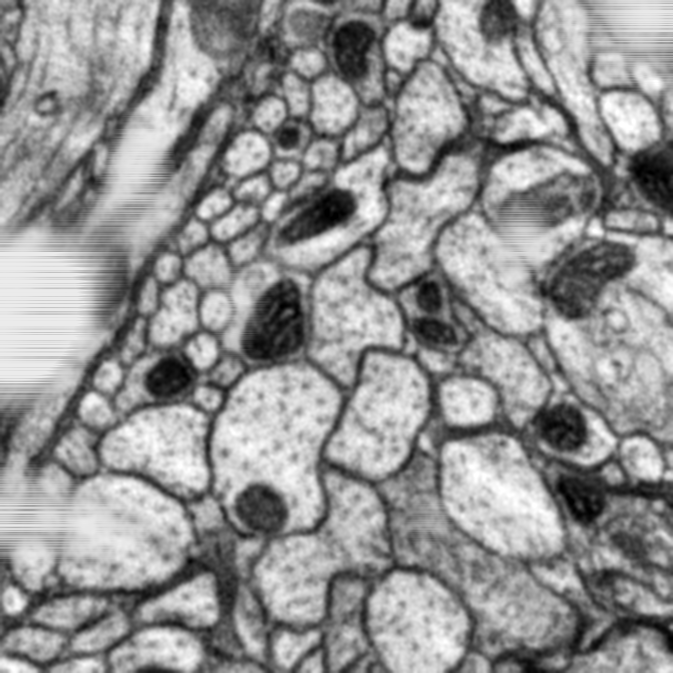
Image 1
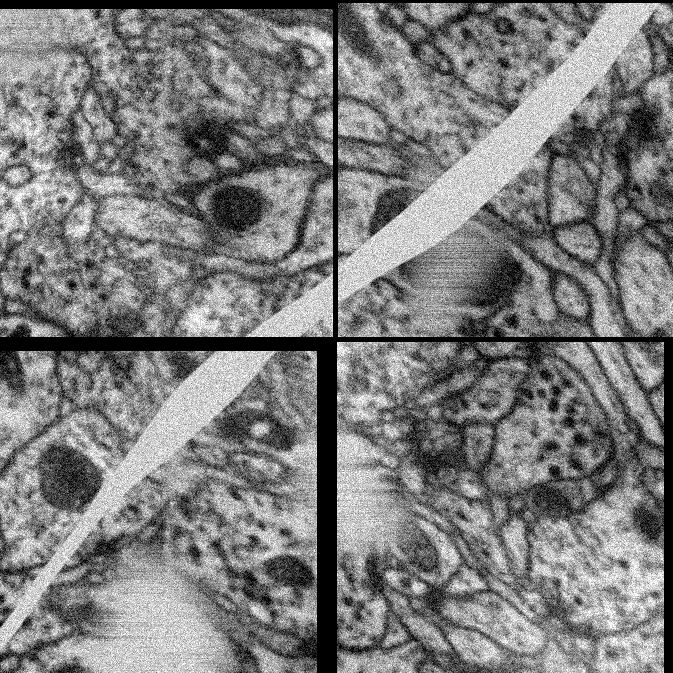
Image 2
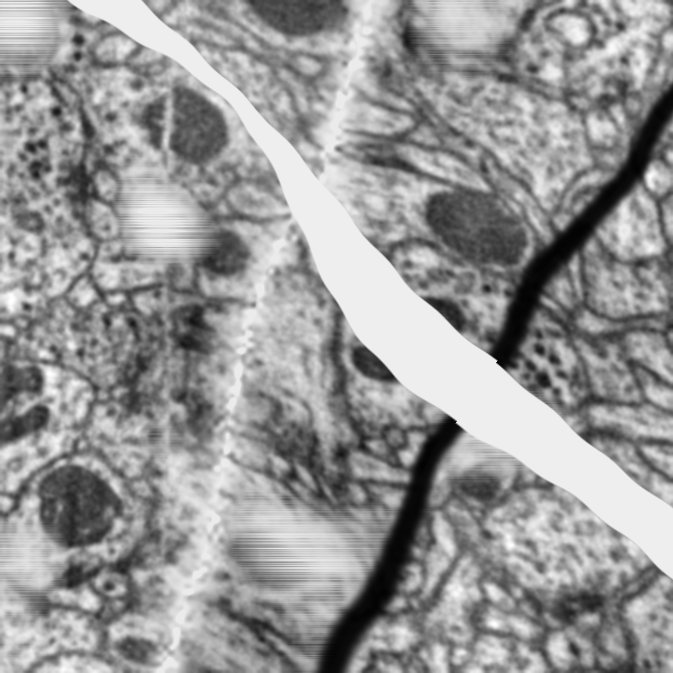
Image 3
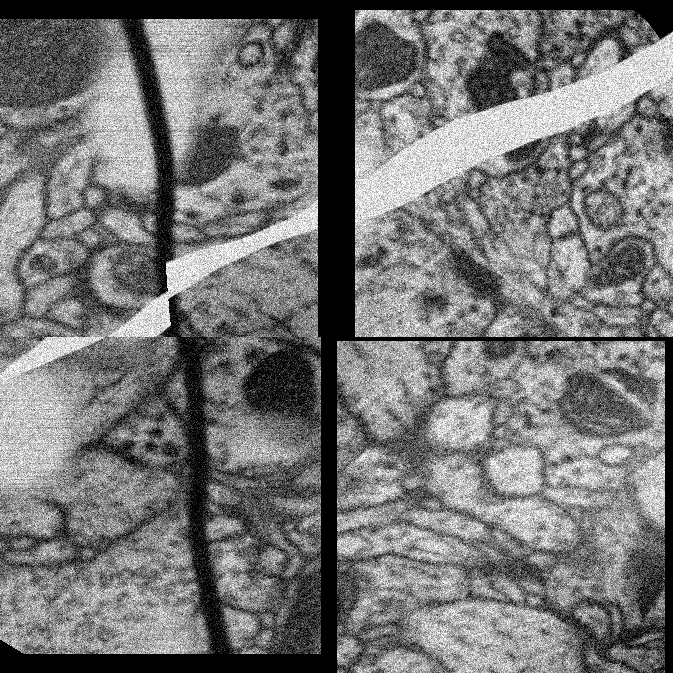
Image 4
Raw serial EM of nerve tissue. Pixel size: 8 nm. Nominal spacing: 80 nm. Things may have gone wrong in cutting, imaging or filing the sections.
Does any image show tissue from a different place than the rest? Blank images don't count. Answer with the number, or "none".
1

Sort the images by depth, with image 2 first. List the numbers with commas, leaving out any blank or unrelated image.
2, 3, 4

